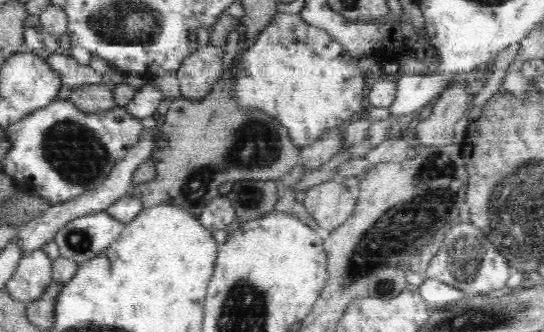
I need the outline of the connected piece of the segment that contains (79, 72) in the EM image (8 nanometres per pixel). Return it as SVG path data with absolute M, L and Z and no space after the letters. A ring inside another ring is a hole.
M53 52L46 60L57 72L63 86L71 90L82 84L102 84L103 74L89 65L80 64L72 56Z

